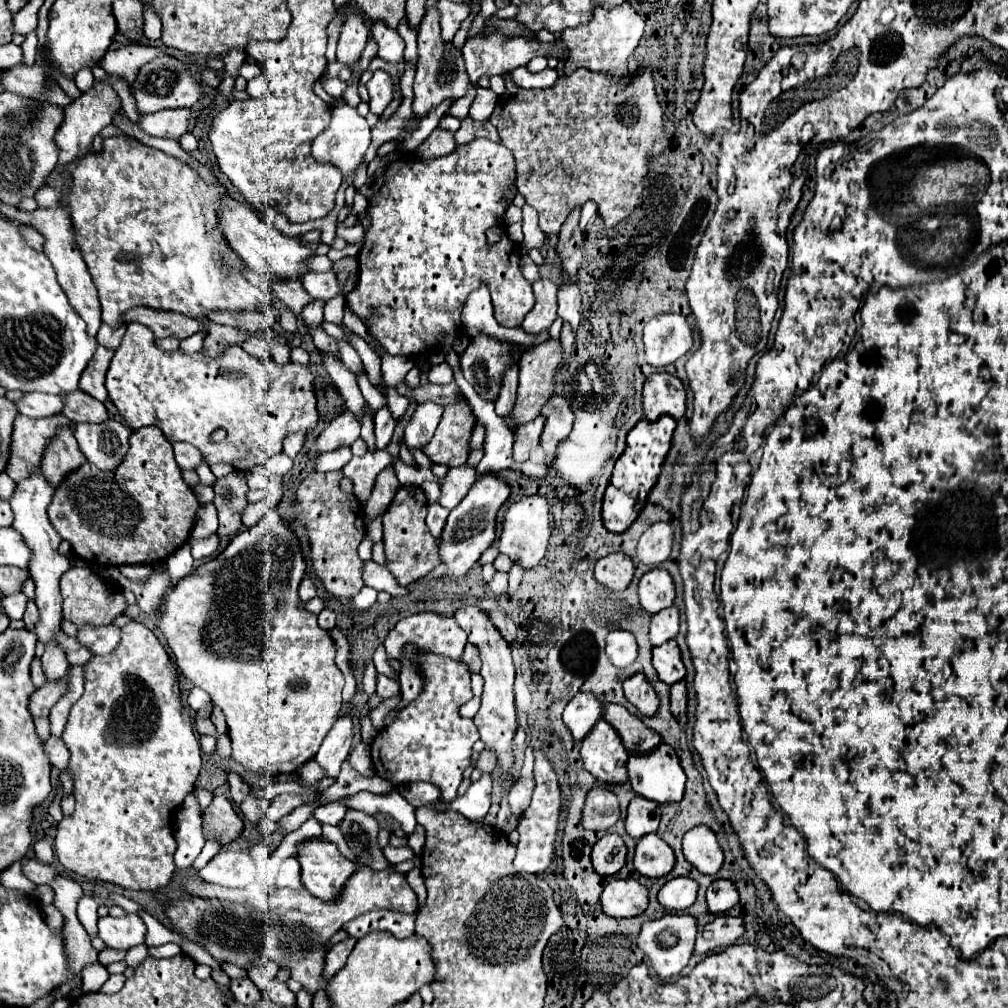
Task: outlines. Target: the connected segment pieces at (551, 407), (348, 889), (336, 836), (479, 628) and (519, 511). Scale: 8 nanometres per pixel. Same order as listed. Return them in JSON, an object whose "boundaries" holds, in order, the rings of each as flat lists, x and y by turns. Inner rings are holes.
{"boundaries":[[[554,395,542,409,542,415,546,417,546,425,542,431,540,445,546,451,546,465,552,467,552,459,556,455,556,447,560,441,564,441,574,423,574,411,570,409,570,403,562,395]],[[358,867,356,873,346,881,340,899,330,905,312,897,306,889,278,889,266,911,220,899,190,897,170,903,166,907,166,915,172,925,182,931,184,939,204,945,216,961,228,961,242,969,250,969,274,959,280,967,290,967,292,977,300,981,310,995,314,995,322,979,326,943,344,923,374,909,392,909,402,913,418,911,418,899,406,881,406,875,398,873,394,867,384,871]],[[322,824,322,834,328,841,335,842,339,851,348,859,356,863,356,856,350,851,343,833,338,827]],[[466,605,456,611,454,619,456,619,456,623,460,623,464,633,468,635,468,641,480,649,480,657,482,657,480,675,484,677,484,693,482,693,482,707,474,715,474,723,480,731,480,739,496,751,500,773,506,775,514,767,512,741,514,741,516,723,518,723,516,707,514,707,514,675,516,673,514,673,514,663,512,663,512,651,510,651,508,643,502,639,500,631,492,625,492,621,478,607],[506,733,510,733,510,735,506,735],[506,739,510,739,510,745,506,743]],[[540,495,522,497,520,501,512,503,504,517,504,529,498,541,500,553,508,555,516,565,522,569,532,569,540,563,548,549,548,503]]]}

